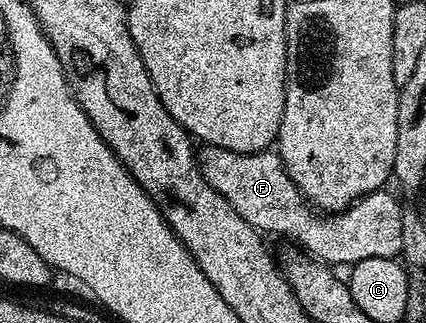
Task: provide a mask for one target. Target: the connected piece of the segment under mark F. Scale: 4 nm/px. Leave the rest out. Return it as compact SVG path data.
M202 144L196 152L196 163L200 174L204 174L204 182L208 182L220 198L228 198L228 206L232 206L244 222L263 234L283 236L286 242L323 264L352 266L364 258L397 257L402 251L400 230L404 208L387 190L368 194L342 212L323 214L302 195L296 182L292 182L277 151L233 152Z

